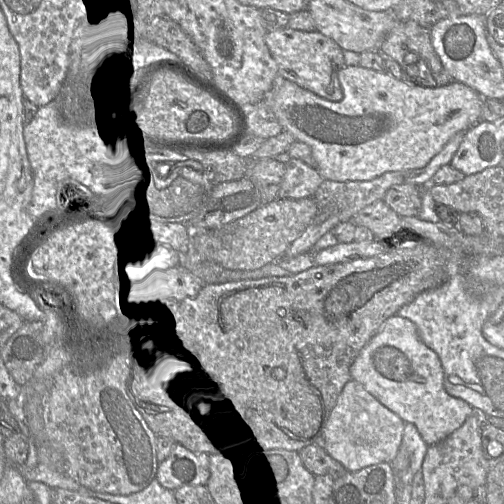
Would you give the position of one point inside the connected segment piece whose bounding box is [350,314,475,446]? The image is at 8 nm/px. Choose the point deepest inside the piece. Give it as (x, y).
(396, 367)

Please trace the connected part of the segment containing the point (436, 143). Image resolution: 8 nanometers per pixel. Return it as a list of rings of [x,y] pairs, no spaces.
[[[345,65],[338,71],[338,80],[343,91],[343,98],[338,102],[333,102],[322,98],[314,92],[307,90],[298,84],[277,76],[273,89],[265,97],[265,101],[272,108],[283,130],[289,131],[297,141],[308,144],[312,150],[312,155],[317,163],[317,171],[324,180],[337,182],[348,181],[368,181],[378,177],[386,172],[420,169],[426,166],[429,161],[441,151],[445,144],[458,132],[467,131],[470,127],[481,120],[482,106],[484,98],[475,90],[467,85],[453,81],[448,85],[441,87],[423,87],[412,81],[400,81],[386,71],[377,72],[362,66]]]

